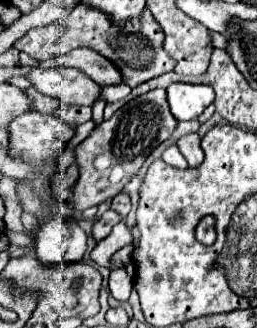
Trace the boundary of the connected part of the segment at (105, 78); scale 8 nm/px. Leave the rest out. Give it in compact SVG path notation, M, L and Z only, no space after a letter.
M73 49L71 53L67 53L63 57L49 59L47 67L79 67L93 81L97 81L101 87L117 85L123 81L117 65L111 63L107 57L99 55L97 51L91 51L91 49Z

